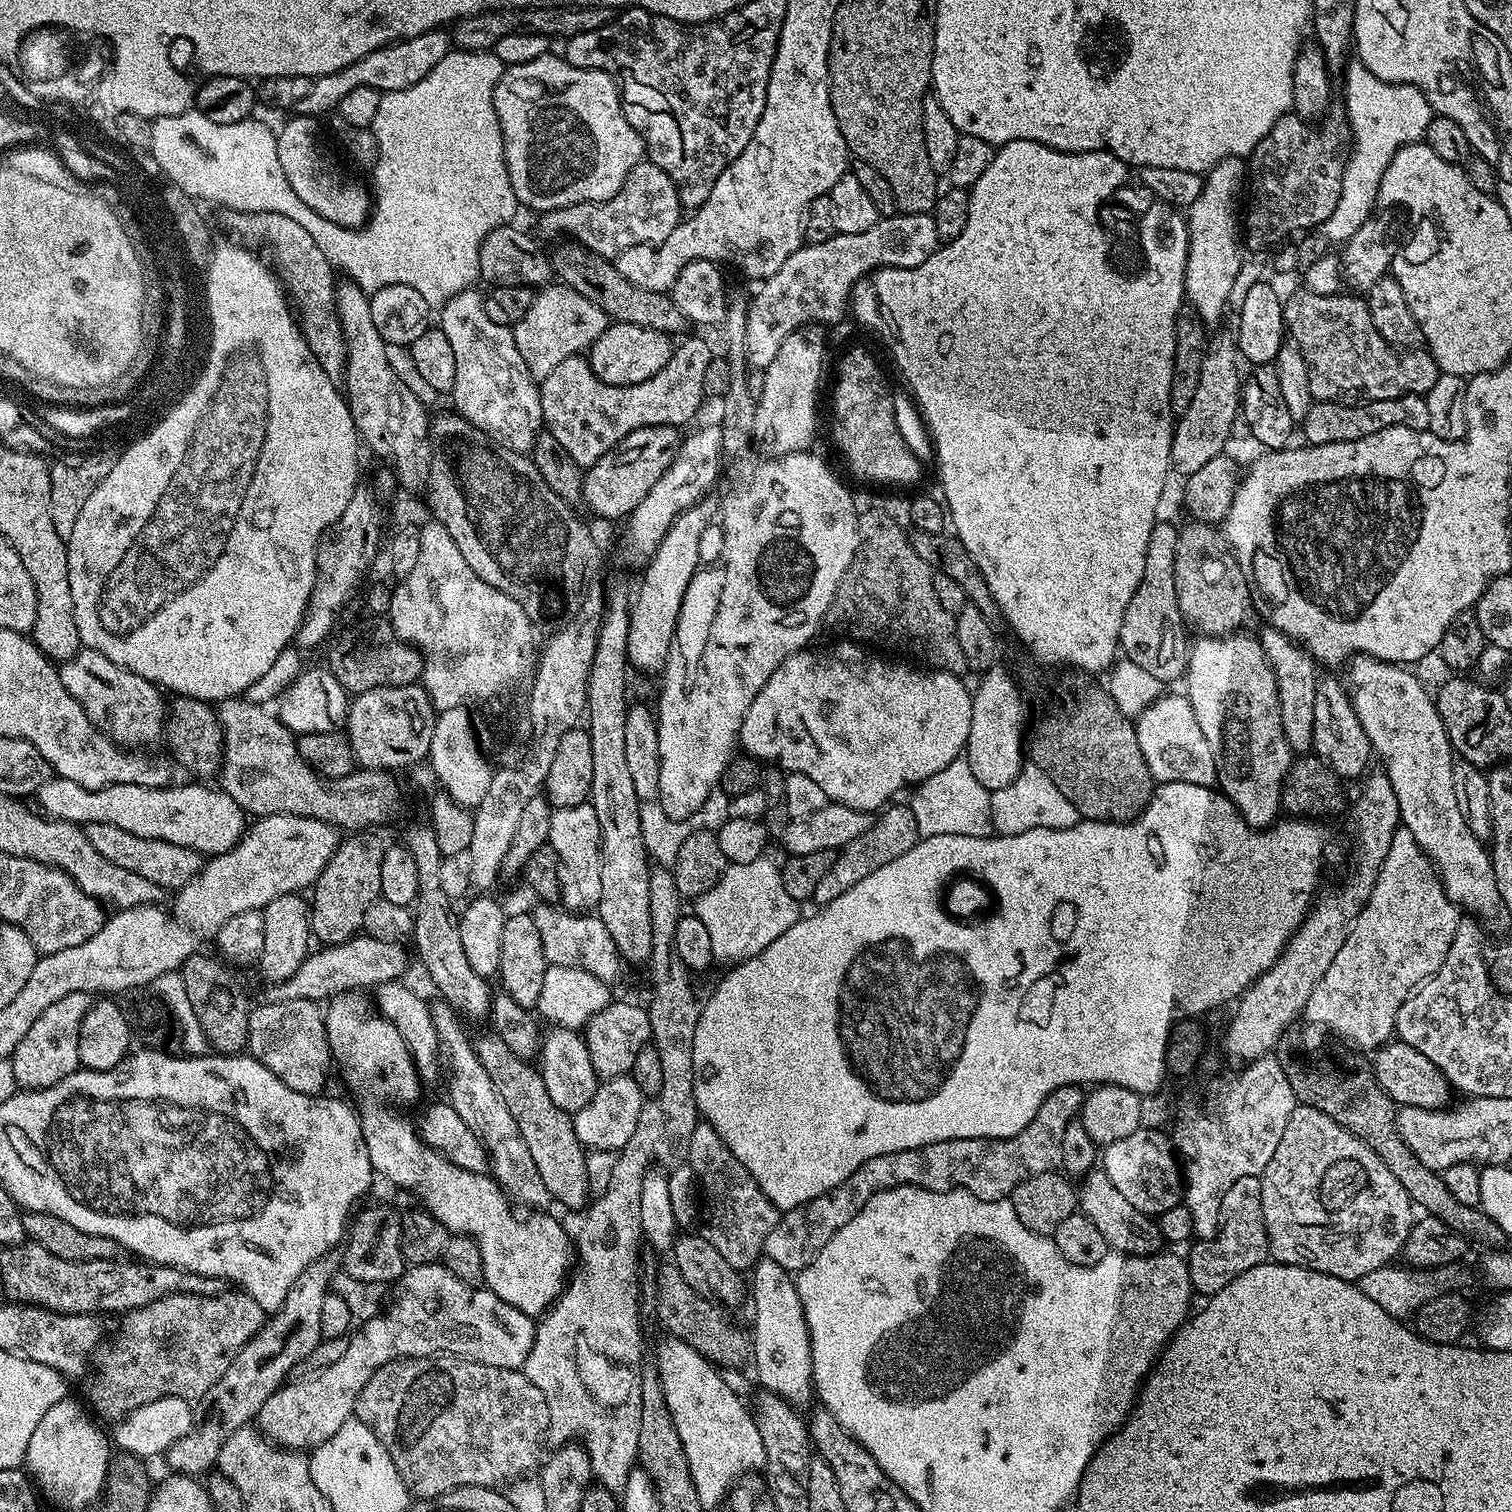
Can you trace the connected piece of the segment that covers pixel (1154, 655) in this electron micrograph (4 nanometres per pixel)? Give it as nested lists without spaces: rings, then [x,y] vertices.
[[[1157,522],[1154,530],[1150,530],[1150,542],[1146,542],[1146,570],[1142,570],[1142,582],[1134,598],[1130,598],[1130,606],[1126,606],[1120,627],[1119,647],[1123,655],[1161,682],[1185,675],[1190,651],[1190,640],[1184,637],[1186,621],[1180,613],[1174,586],[1174,550],[1178,550],[1177,525]]]

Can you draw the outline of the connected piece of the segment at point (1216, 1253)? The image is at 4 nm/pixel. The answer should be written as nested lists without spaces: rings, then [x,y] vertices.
[[[1260,1176],[1238,1178],[1226,1194],[1222,1194],[1220,1203],[1220,1225],[1210,1240],[1196,1240],[1191,1245],[1186,1263],[1190,1282],[1197,1293],[1210,1298],[1222,1286],[1230,1286],[1238,1274],[1246,1274],[1254,1266],[1269,1259],[1268,1235],[1262,1218],[1262,1186]]]

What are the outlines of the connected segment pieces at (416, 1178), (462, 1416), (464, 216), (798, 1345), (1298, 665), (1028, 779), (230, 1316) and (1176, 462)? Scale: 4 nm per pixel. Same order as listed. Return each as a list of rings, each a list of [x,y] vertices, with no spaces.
[[[372,1108],[368,1113],[363,1113],[360,1116],[360,1129],[366,1142],[366,1150],[370,1154],[373,1173],[377,1177],[385,1176],[390,1183],[397,1184],[397,1189],[411,1192],[424,1211],[429,1212],[449,1233],[469,1236],[475,1242],[482,1254],[484,1284],[489,1292],[498,1294],[502,1302],[522,1310],[533,1318],[543,1316],[552,1307],[552,1303],[564,1291],[574,1264],[573,1241],[564,1233],[564,1228],[558,1221],[551,1220],[548,1216],[542,1217],[541,1220],[519,1220],[512,1213],[513,1201],[491,1175],[454,1166],[454,1162],[450,1162],[435,1148],[421,1140],[413,1121],[411,1124],[406,1117],[395,1116],[388,1108]]]
[[[413,1356],[411,1358],[397,1358],[390,1361],[386,1366],[382,1366],[362,1386],[362,1394],[358,1394],[356,1403],[355,1419],[368,1427],[370,1431],[382,1442],[382,1446],[390,1454],[394,1466],[411,1495],[421,1500],[429,1500],[435,1496],[446,1494],[455,1488],[465,1488],[466,1486],[482,1486],[483,1488],[496,1488],[507,1485],[521,1479],[525,1474],[537,1467],[540,1456],[540,1440],[545,1439],[548,1430],[548,1407],[546,1406],[546,1394],[530,1382],[530,1378],[524,1376],[523,1371],[514,1368],[499,1368],[498,1366],[486,1366],[478,1364],[475,1360],[466,1360],[459,1356]]]
[[[450,50],[446,54],[446,58],[442,58],[442,62],[438,62],[438,66],[434,66],[434,70],[430,70],[430,74],[426,74],[426,78],[422,78],[422,82],[414,82],[414,86],[410,86],[406,90],[386,92],[381,95],[378,102],[378,115],[375,116],[370,129],[373,138],[376,139],[376,151],[378,153],[374,161],[374,169],[376,168],[374,207],[368,217],[368,223],[357,229],[343,228],[326,218],[317,216],[314,210],[310,210],[310,206],[306,206],[306,202],[302,202],[302,198],[298,198],[298,194],[294,194],[294,186],[290,186],[290,182],[286,182],[286,173],[282,170],[282,162],[278,162],[277,133],[275,131],[271,132],[262,121],[256,120],[257,118],[249,118],[233,124],[219,124],[212,121],[211,118],[206,118],[206,114],[195,110],[189,110],[177,116],[157,116],[152,121],[154,142],[152,143],[150,156],[151,159],[156,159],[157,166],[164,171],[165,177],[163,179],[167,183],[178,186],[186,195],[195,198],[197,201],[217,200],[218,203],[225,204],[225,209],[234,212],[286,214],[286,218],[290,218],[293,222],[298,222],[298,226],[304,227],[306,234],[310,234],[310,238],[314,238],[314,243],[320,247],[322,254],[326,254],[326,258],[332,263],[333,269],[337,273],[345,272],[348,275],[345,277],[351,283],[357,284],[362,291],[371,294],[382,290],[386,286],[394,286],[395,284],[414,286],[414,290],[418,290],[418,294],[422,294],[422,298],[426,298],[429,309],[439,310],[444,307],[447,300],[454,298],[460,292],[465,292],[480,280],[480,267],[478,266],[480,243],[494,229],[511,225],[515,221],[512,219],[516,216],[518,201],[514,194],[514,186],[510,186],[510,174],[506,170],[506,162],[504,161],[504,139],[502,138],[502,130],[498,122],[498,114],[494,110],[494,98],[492,97],[492,92],[498,86],[504,69],[504,63],[495,56],[493,51],[461,52],[459,50]]]
[[[763,1255],[750,1275],[750,1300],[754,1302],[752,1362],[756,1364],[763,1389],[775,1393],[793,1406],[801,1406],[813,1397],[812,1345],[795,1279],[784,1267]]]
[[[1264,626],[1264,629],[1258,632],[1258,639],[1278,682],[1282,728],[1286,730],[1288,745],[1291,746],[1293,753],[1311,753],[1314,738],[1314,694],[1318,690],[1317,661],[1313,660],[1303,644],[1292,640],[1277,628]]]
[[[1030,762],[1020,773],[1013,775],[1008,783],[1001,784],[991,793],[990,810],[992,811],[991,827],[1001,836],[1017,836],[1026,830],[1035,828],[1069,828],[1080,823],[1082,817],[1074,802],[1046,778],[1038,766]]]
[[[225,1290],[217,1296],[179,1292],[125,1312],[116,1344],[110,1345],[108,1349],[105,1347],[99,1353],[100,1373],[93,1378],[88,1396],[92,1399],[93,1406],[102,1415],[109,1416],[112,1422],[138,1410],[138,1406],[146,1406],[146,1402],[158,1402],[158,1398],[173,1396],[189,1402],[199,1401],[206,1390],[210,1390],[210,1386],[214,1386],[214,1382],[226,1374],[226,1366],[230,1366],[238,1350],[242,1350],[242,1346],[246,1346],[246,1342],[258,1334],[265,1319],[266,1313],[262,1306],[258,1306],[258,1302],[254,1302],[254,1298],[247,1296],[243,1290]]]
[[[1231,331],[1213,335],[1204,354],[1200,385],[1188,409],[1175,421],[1170,442],[1171,471],[1187,478],[1194,470],[1202,470],[1206,462],[1221,455],[1232,436],[1232,427],[1242,412],[1242,372],[1236,365],[1238,349]]]

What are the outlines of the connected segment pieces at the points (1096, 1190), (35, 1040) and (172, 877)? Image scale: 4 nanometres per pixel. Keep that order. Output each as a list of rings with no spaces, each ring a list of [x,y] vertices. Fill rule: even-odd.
[[[1093,1170],[1079,1181],[1078,1208],[1086,1218],[1090,1218],[1090,1222],[1094,1222],[1094,1226],[1098,1226],[1111,1251],[1125,1252],[1128,1256],[1150,1256],[1161,1251],[1162,1237],[1157,1221],[1145,1212],[1134,1210],[1103,1170]]]
[[[75,992],[66,994],[66,998],[53,1002],[48,1009],[42,1010],[41,1016],[35,1020],[34,1026],[30,1026],[30,1031],[22,1037],[22,1042],[18,1042],[10,1057],[17,1089],[31,1090],[54,1086],[81,1067],[78,1058],[78,1030],[92,1003],[94,1000],[89,993]]]
[[[113,824],[83,825],[90,846],[106,858],[106,862],[114,862],[114,866],[122,866],[130,874],[142,874],[149,882],[154,882],[161,890],[178,890],[190,878],[194,878],[202,867],[200,853],[184,846],[174,846],[174,842],[162,842],[154,838],[138,838],[138,834],[130,834],[126,830],[118,830]]]

